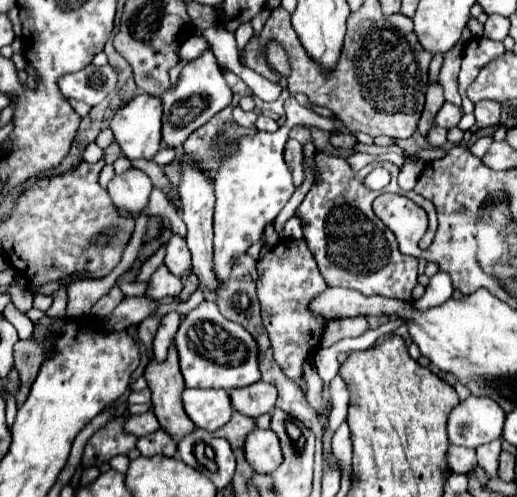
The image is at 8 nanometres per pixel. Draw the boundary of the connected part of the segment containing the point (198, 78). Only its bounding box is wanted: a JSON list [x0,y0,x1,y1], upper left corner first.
[163,48,231,146]

